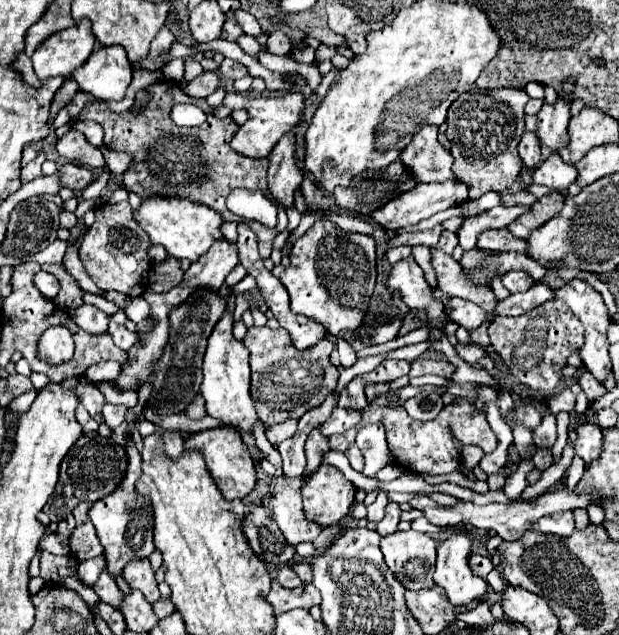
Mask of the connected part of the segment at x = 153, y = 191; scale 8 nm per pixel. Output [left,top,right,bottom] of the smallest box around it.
[77,81,271,223]

